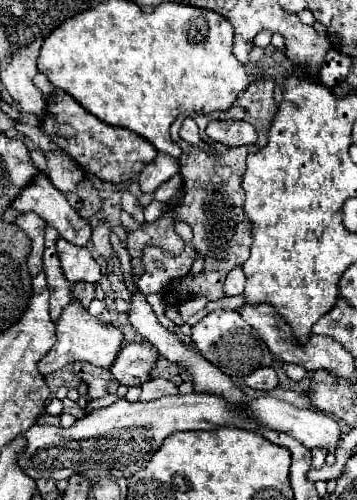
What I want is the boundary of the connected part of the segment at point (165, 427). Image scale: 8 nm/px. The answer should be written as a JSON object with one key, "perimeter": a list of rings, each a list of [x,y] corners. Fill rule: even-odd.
{"perimeter":[[[191,392],[163,396],[153,402],[117,400],[107,408],[97,408],[85,414],[69,428],[35,424],[27,432],[23,432],[25,448],[21,450],[21,454],[17,454],[17,464],[33,480],[61,480],[69,478],[75,472],[109,472],[113,468],[133,474],[147,466],[149,458],[159,450],[169,434],[181,430],[215,430],[221,426],[235,426],[251,432],[269,428],[297,438],[307,448],[319,446],[329,452],[335,452],[339,444],[339,424],[335,422],[335,418],[325,416],[323,412],[301,410],[271,396],[261,396],[245,404],[231,406],[229,400],[223,400],[223,396]]]}

